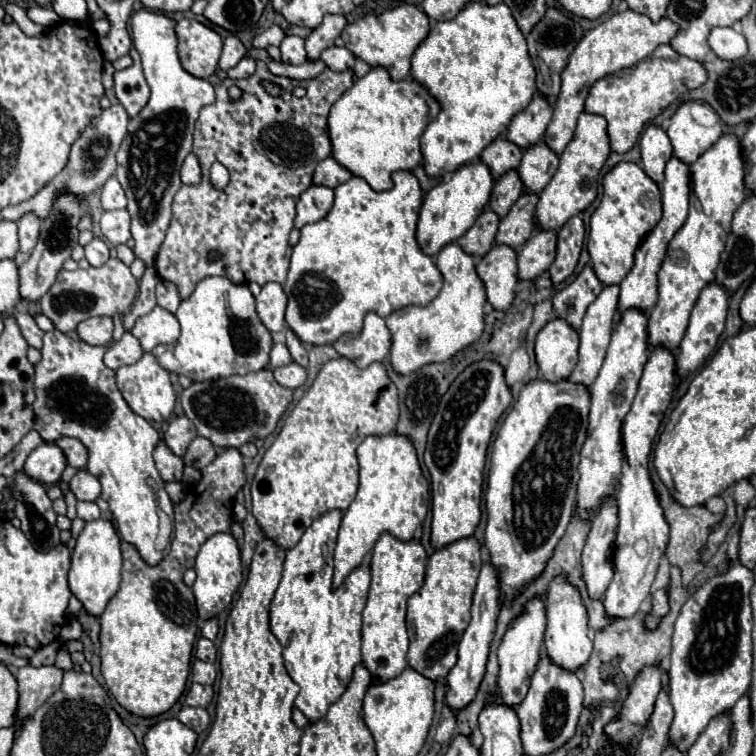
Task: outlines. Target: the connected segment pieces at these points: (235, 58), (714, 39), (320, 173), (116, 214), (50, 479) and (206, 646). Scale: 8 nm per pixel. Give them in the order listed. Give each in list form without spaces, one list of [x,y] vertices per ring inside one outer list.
[[[226,37],[226,39],[224,39],[224,49],[222,49],[218,67],[224,69],[224,71],[228,71],[228,69],[232,69],[244,55],[246,55],[246,49],[244,49],[244,45],[240,43],[240,39],[238,39],[238,37]]]
[[[714,27],[708,37],[708,45],[720,59],[728,61],[740,59],[748,51],[744,35],[736,33],[732,27]]]
[[[328,157],[328,159],[320,161],[318,167],[314,169],[312,183],[314,183],[314,185],[324,185],[324,187],[334,189],[336,185],[348,181],[350,177],[352,177],[350,171],[346,171],[340,163],[336,163],[334,157]]]
[[[118,209],[118,211],[106,211],[100,219],[100,229],[104,233],[104,237],[114,243],[126,243],[130,239],[130,217],[126,209]]]
[[[44,443],[28,455],[24,463],[24,473],[42,485],[54,485],[60,481],[64,467],[66,457],[62,449],[56,447],[54,443]]]
[[[200,637],[198,639],[198,643],[196,643],[196,657],[200,659],[200,661],[216,661],[216,655],[218,655],[218,651],[216,651],[216,647],[214,647],[214,643],[210,641],[210,639],[204,639],[204,637]]]

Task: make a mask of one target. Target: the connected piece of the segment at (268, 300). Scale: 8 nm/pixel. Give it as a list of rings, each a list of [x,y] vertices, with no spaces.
[[[266,283],[262,293],[256,297],[256,309],[262,323],[274,333],[286,327],[284,311],[286,311],[286,293],[282,291],[280,283]]]

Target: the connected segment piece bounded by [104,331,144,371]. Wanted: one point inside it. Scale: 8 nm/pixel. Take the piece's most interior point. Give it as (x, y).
(126, 351)

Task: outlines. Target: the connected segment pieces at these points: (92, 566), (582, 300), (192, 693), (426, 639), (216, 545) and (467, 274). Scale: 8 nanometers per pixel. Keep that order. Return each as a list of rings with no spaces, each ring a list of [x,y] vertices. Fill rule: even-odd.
[[[96,519],[88,521],[82,529],[80,537],[76,539],[76,547],[72,553],[72,565],[68,571],[68,585],[72,595],[80,599],[88,615],[102,615],[108,601],[120,587],[120,569],[122,569],[122,555],[120,555],[120,535],[110,523],[110,519]]]
[[[586,265],[568,287],[554,295],[554,311],[558,317],[566,319],[572,327],[578,329],[582,325],[582,317],[588,305],[600,295],[600,291],[602,291],[600,279],[596,277],[594,269]]]
[[[192,683],[190,691],[186,693],[186,705],[190,707],[206,707],[212,701],[212,687],[208,685],[200,685],[200,683]]]
[[[474,537],[460,539],[444,549],[434,551],[426,567],[426,579],[418,593],[408,599],[406,625],[410,635],[408,665],[430,681],[442,679],[456,665],[456,651],[460,637],[470,621],[472,593],[480,573],[480,545]]]
[[[230,533],[212,535],[200,547],[194,571],[196,571],[196,581],[192,585],[192,591],[196,597],[196,609],[198,609],[200,619],[206,621],[206,619],[216,617],[220,611],[224,611],[232,603],[234,593],[238,591],[242,583],[242,563],[240,563],[240,551],[238,551],[236,539]]]
[[[450,243],[436,255],[436,267],[442,273],[444,283],[440,293],[426,307],[402,307],[386,319],[386,327],[392,335],[390,361],[396,373],[414,373],[420,365],[448,361],[460,349],[472,345],[484,331],[482,309],[486,293],[480,277],[476,275],[472,257],[464,253],[458,243]]]

